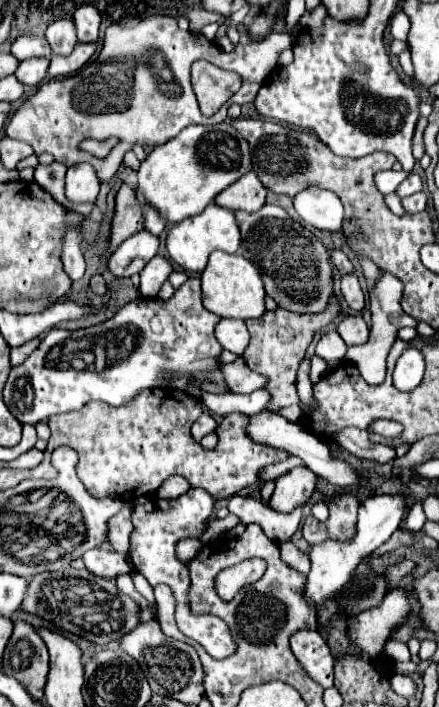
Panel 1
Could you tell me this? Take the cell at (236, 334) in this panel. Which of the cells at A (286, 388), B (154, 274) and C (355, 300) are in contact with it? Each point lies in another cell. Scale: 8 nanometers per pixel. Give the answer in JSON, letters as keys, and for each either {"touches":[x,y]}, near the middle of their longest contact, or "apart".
{"A":{"touches":[249,337]},"B":"apart","C":"apart"}

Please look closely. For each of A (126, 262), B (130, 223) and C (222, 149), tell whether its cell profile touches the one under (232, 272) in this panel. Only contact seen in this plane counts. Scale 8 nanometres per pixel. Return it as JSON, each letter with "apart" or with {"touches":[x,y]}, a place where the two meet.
{"A":"apart","B":"apart","C":"apart"}

